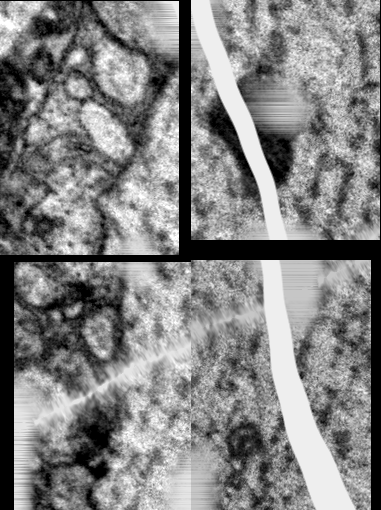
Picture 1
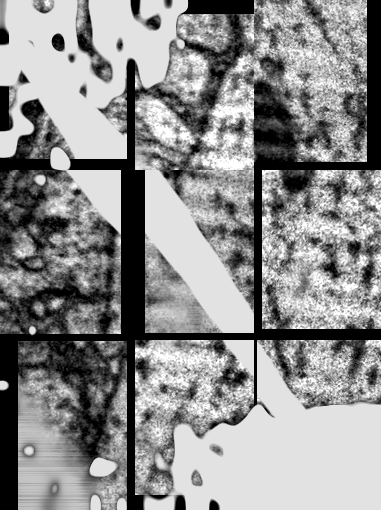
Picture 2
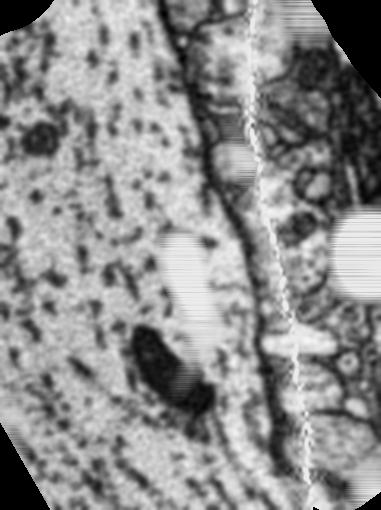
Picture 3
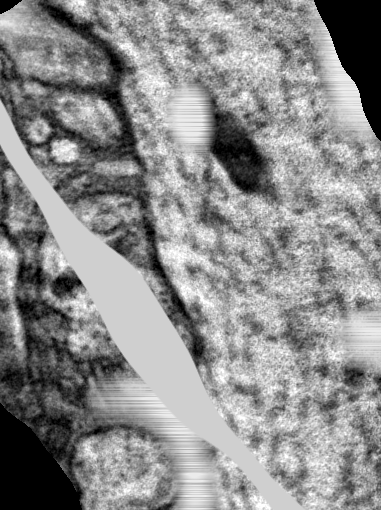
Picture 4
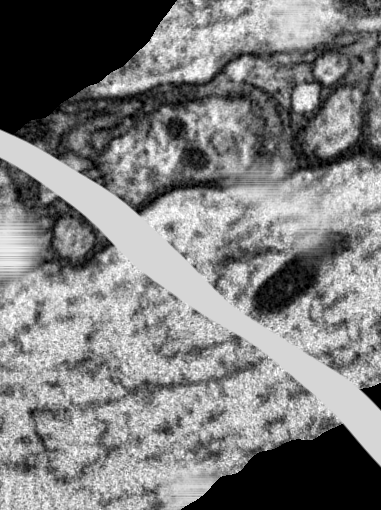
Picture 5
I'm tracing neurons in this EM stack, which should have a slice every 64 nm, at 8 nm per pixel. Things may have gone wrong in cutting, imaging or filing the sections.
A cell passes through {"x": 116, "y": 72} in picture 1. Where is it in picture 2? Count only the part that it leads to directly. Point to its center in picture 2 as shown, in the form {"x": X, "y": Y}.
{"x": 180, "y": 71}

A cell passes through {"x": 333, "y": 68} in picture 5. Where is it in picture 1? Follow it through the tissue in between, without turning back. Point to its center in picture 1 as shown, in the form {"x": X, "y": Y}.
{"x": 77, "y": 86}

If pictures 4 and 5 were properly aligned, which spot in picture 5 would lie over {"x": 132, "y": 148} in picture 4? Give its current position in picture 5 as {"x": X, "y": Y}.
{"x": 303, "y": 166}

